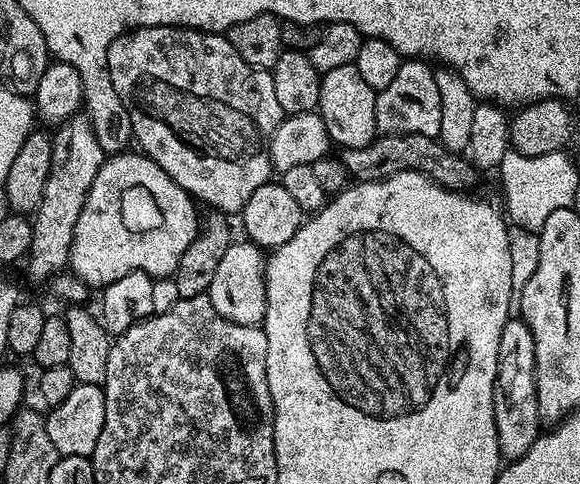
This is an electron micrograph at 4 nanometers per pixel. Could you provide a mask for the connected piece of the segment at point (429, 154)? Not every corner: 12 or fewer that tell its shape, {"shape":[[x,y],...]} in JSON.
{"shape":[[378,135],[340,156],[358,183],[423,173],[470,191],[469,160],[428,135]]}

